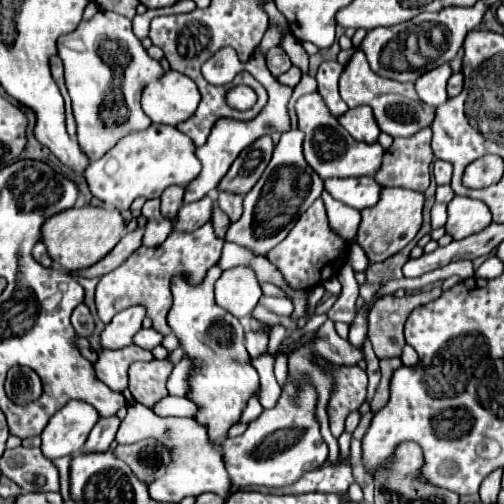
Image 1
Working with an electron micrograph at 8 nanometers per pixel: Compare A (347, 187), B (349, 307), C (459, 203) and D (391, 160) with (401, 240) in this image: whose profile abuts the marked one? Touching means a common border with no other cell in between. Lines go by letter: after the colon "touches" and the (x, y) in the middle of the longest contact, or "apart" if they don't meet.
A: touches (376, 203)
B: apart
C: apart
D: touches (402, 187)

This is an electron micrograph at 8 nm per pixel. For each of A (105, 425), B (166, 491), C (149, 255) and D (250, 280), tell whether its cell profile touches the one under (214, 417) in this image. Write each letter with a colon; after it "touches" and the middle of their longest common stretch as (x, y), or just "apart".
A: apart
B: touches (207, 430)
C: touches (172, 295)
D: touches (220, 305)

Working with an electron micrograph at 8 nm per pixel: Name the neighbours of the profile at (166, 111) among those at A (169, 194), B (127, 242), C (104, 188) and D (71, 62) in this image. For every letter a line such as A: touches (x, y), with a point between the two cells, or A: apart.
A: apart
B: apart
C: touches (165, 124)
D: touches (140, 98)

